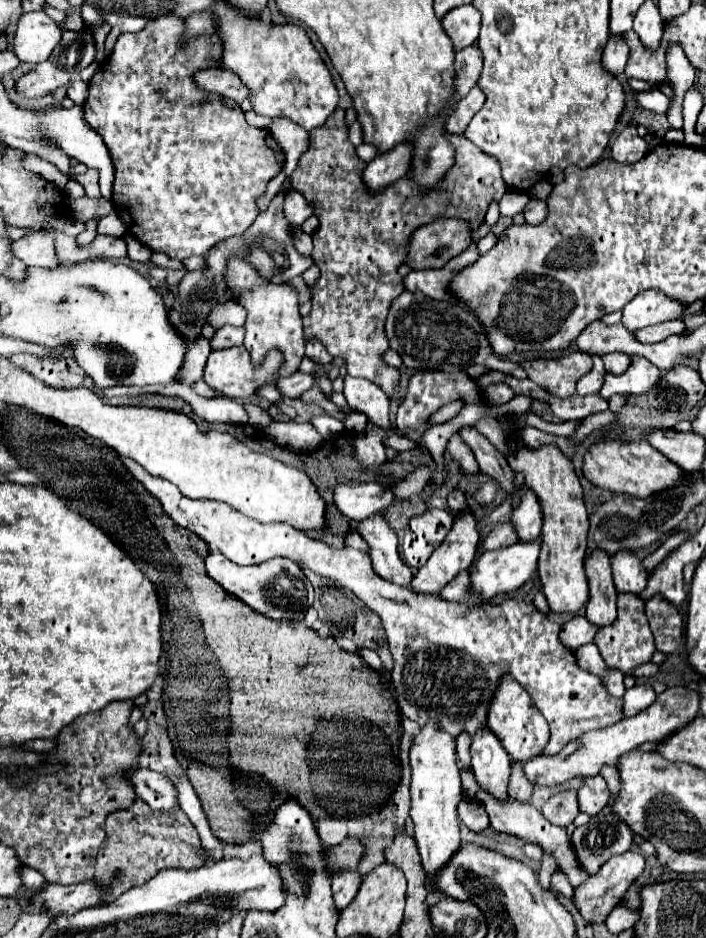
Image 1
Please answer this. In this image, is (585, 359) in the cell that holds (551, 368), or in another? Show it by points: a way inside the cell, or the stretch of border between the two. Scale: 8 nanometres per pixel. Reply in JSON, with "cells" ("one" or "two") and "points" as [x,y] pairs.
{"cells":"one","points":[[575,374]]}

